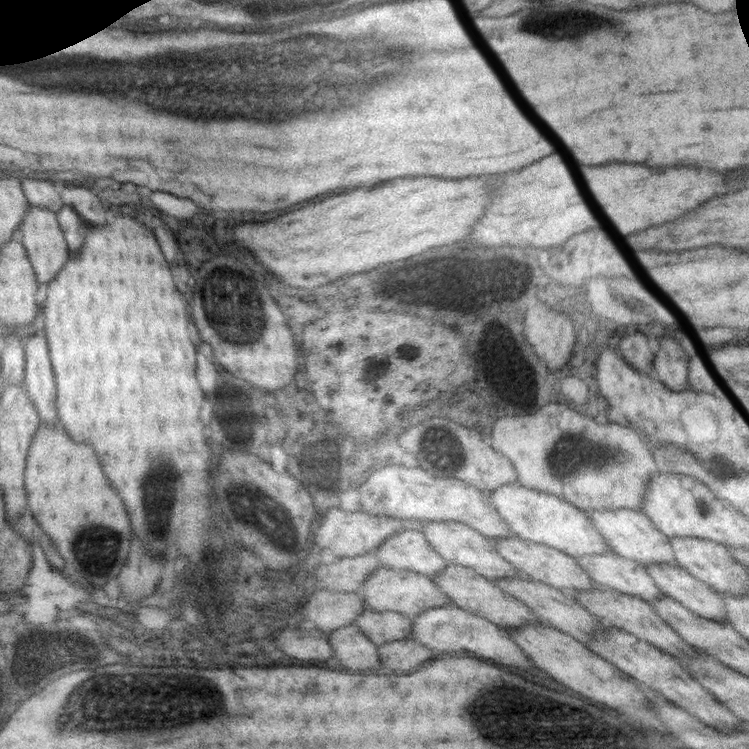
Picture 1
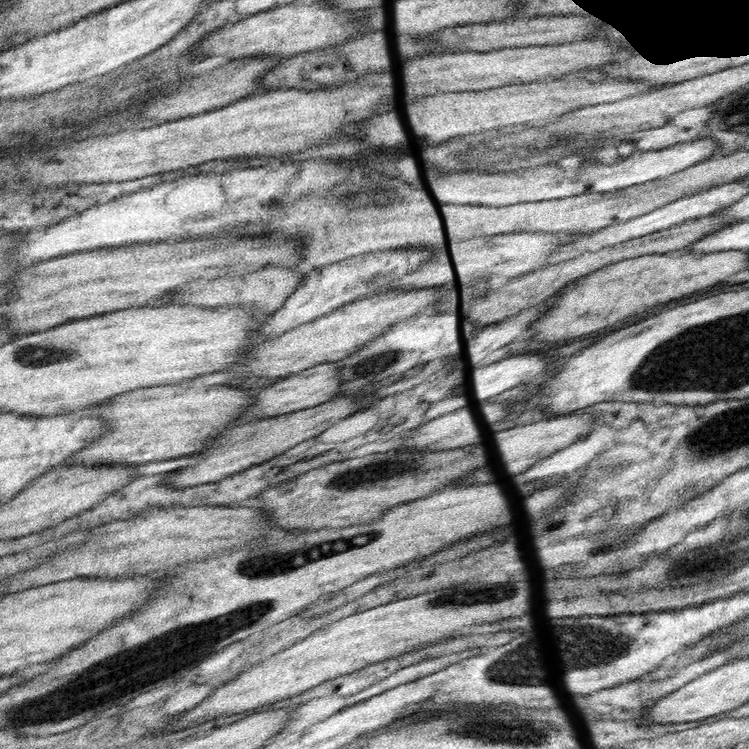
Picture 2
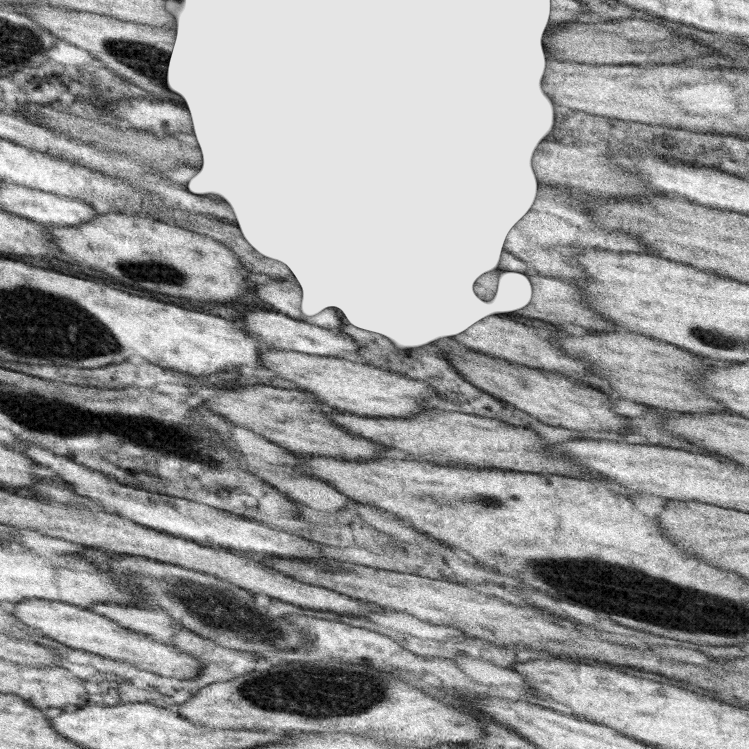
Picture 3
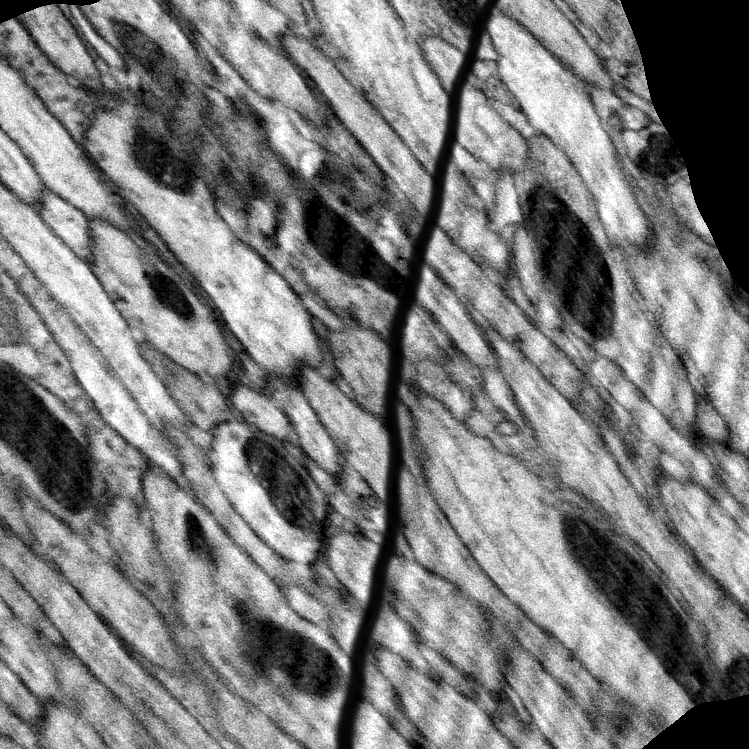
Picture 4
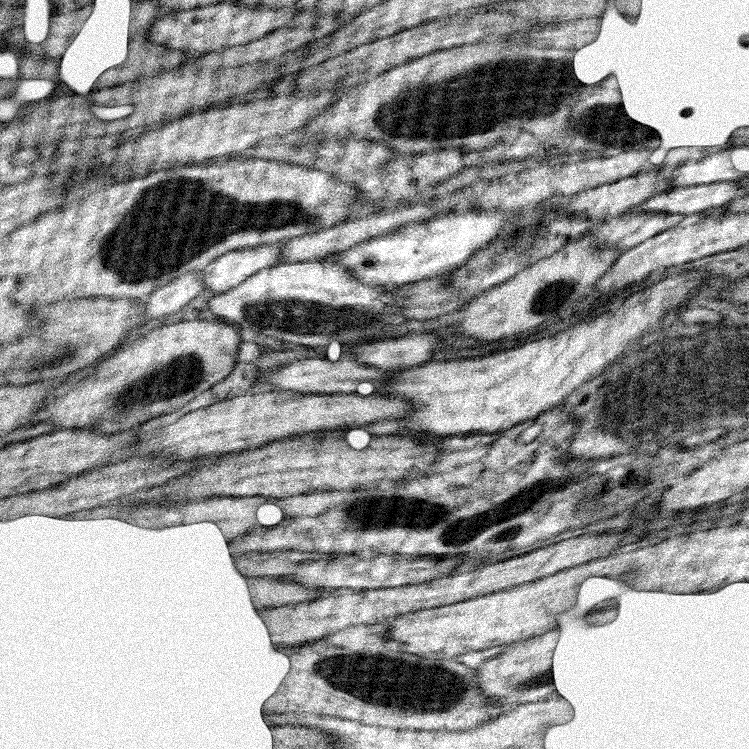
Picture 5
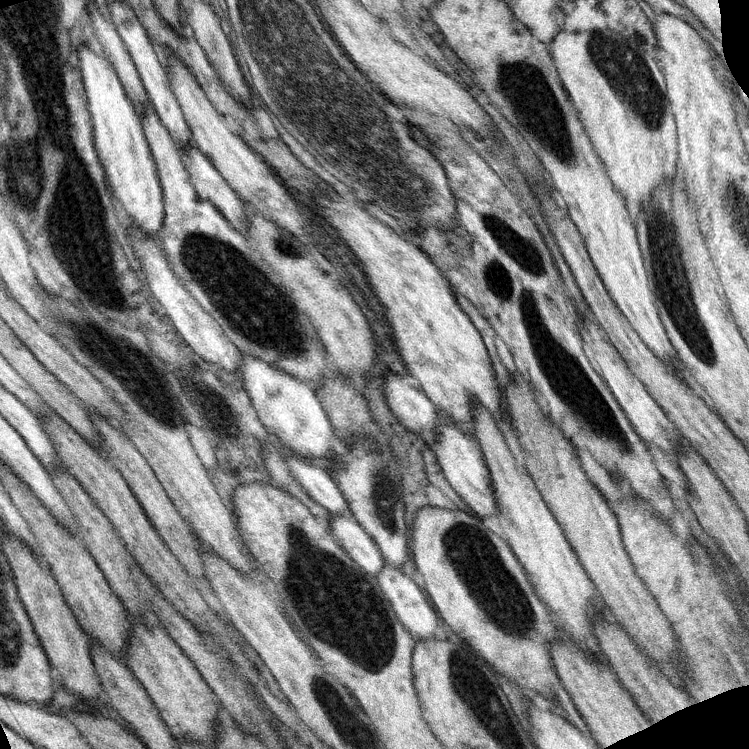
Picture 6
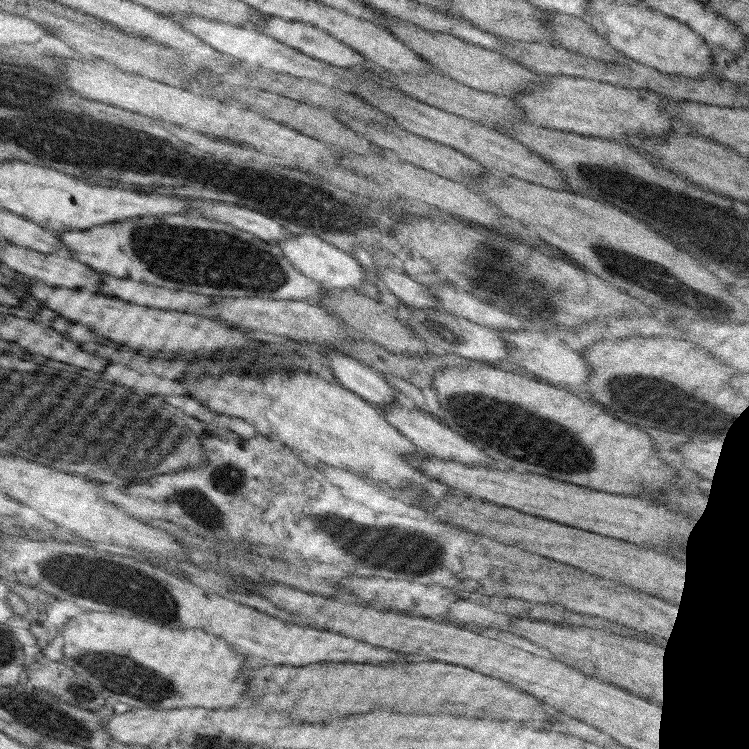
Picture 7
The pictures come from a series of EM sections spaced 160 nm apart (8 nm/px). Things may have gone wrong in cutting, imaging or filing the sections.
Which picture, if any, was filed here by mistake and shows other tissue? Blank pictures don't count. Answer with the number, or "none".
1

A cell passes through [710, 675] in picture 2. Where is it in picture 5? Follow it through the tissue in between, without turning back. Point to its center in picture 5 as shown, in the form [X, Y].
[530, 671]

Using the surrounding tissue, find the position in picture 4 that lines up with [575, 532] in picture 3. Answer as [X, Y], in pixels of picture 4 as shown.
[533, 542]

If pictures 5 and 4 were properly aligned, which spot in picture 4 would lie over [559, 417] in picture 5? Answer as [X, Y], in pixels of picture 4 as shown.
[296, 279]

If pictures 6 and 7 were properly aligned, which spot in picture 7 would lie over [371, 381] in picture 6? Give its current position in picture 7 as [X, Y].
[291, 319]

